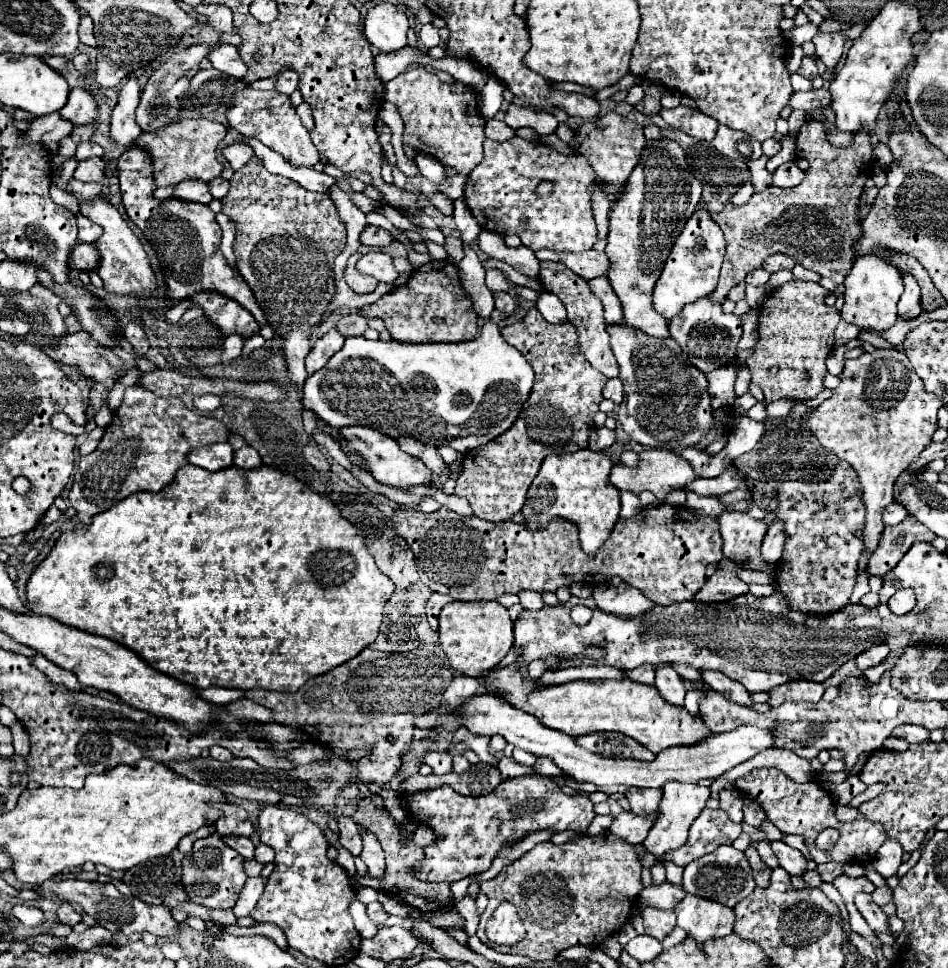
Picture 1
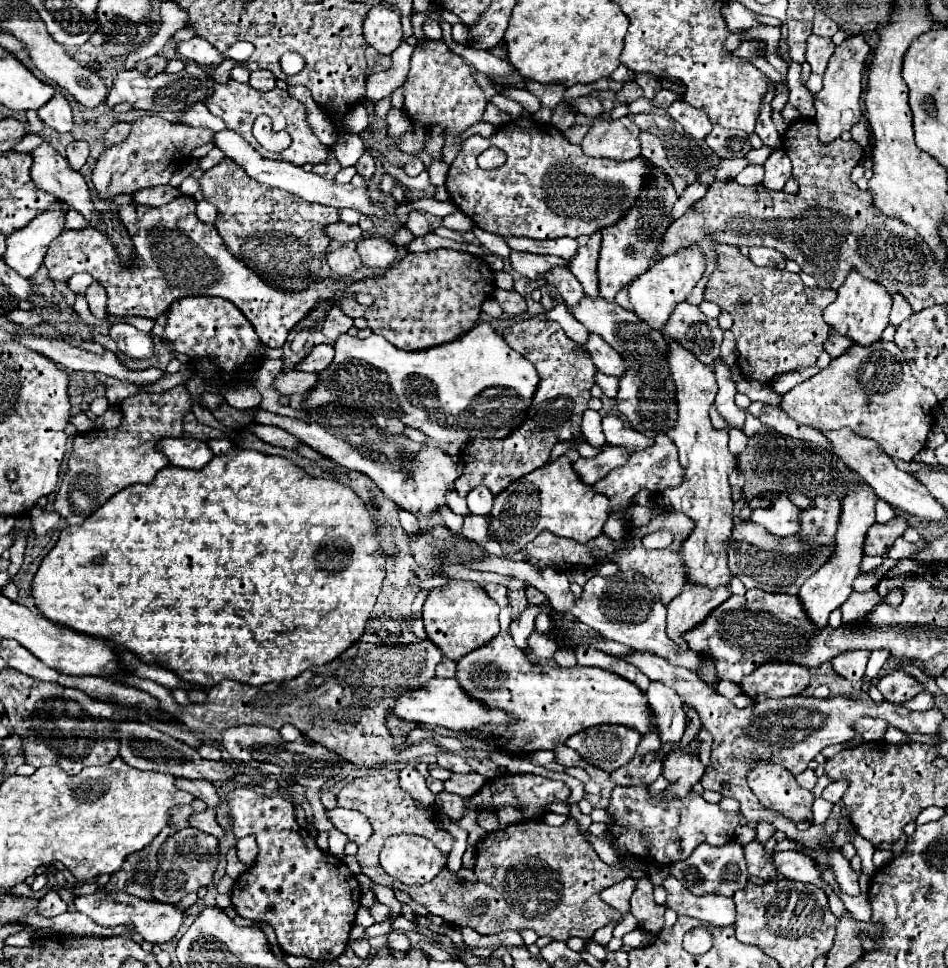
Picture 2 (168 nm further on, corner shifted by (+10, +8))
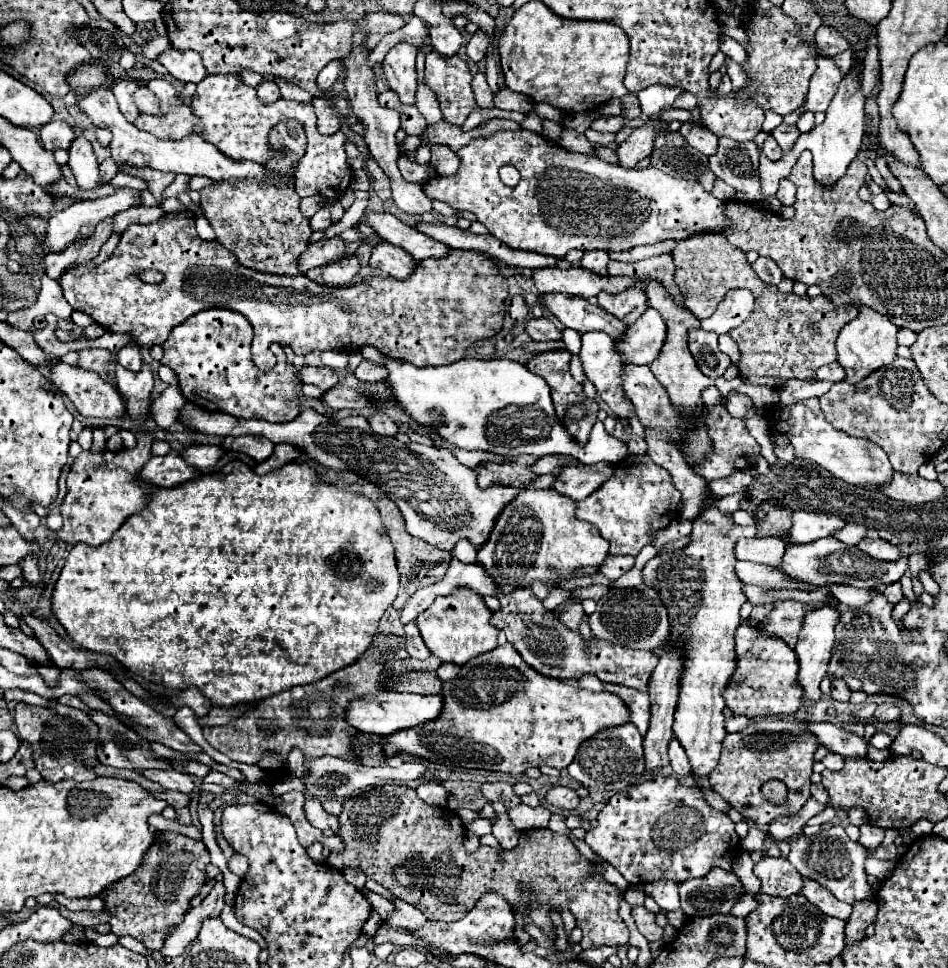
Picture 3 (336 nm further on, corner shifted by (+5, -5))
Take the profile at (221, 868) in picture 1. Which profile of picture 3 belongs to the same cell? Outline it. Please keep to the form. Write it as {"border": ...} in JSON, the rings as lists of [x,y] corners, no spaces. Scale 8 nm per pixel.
{"border":[[[163,832],[161,844],[153,844],[139,870],[131,874],[131,878],[123,878],[111,886],[105,900],[105,910],[113,914],[109,920],[111,932],[117,936],[133,936],[149,950],[157,952],[167,928],[183,922],[191,898],[197,896],[205,884],[205,868],[209,862],[209,850],[201,840],[191,840],[175,832]]]}

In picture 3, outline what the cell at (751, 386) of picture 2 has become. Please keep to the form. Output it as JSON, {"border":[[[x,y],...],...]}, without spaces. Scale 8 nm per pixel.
{"border":[[[731,392],[731,394],[727,396],[727,404],[725,404],[725,406],[727,406],[727,410],[729,410],[731,416],[735,416],[735,418],[743,418],[745,412],[753,406],[753,402],[751,402],[751,398],[745,396],[745,394]]]}

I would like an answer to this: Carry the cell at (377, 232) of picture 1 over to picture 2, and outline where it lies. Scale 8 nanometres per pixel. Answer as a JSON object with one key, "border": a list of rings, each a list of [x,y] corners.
{"border":[[[336,221],[336,223],[326,227],[326,235],[334,241],[340,241],[340,243],[352,243],[352,241],[358,241],[362,237],[362,229],[358,225]]]}

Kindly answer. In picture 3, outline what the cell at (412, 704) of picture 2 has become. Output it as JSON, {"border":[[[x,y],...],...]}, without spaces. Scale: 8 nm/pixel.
{"border":[[[385,692],[375,698],[361,698],[361,702],[351,702],[347,708],[347,720],[359,732],[389,736],[407,728],[423,726],[425,722],[437,720],[443,712],[443,694],[401,694],[401,692]]]}

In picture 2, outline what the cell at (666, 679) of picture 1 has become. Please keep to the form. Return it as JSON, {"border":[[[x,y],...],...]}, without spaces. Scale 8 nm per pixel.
{"border":[[[650,683],[646,697],[654,713],[662,743],[680,741],[686,729],[686,715],[682,711],[682,699],[678,697],[678,693],[662,683]]]}

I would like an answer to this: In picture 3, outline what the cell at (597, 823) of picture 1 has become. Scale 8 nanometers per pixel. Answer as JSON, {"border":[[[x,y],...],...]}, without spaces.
{"border":[[[519,804],[513,810],[507,810],[511,822],[517,826],[517,830],[533,830],[533,828],[545,828],[551,820],[551,810],[545,806],[531,808],[527,804]]]}

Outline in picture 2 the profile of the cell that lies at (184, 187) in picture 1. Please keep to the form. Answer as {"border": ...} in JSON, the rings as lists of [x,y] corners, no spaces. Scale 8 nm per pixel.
{"border":[[[158,185],[150,189],[140,189],[138,193],[132,195],[132,201],[138,205],[150,205],[150,207],[162,207],[170,201],[180,197],[180,191],[170,187],[170,185]]]}

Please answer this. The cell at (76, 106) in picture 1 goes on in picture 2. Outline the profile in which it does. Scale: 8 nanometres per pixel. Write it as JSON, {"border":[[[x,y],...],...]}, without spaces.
{"border":[[[56,93],[44,107],[40,107],[38,117],[58,133],[68,133],[72,129],[72,109],[62,93]]]}

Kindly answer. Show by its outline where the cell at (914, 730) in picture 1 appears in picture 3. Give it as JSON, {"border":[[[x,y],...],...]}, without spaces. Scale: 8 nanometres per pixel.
{"border":[[[831,722],[813,724],[813,726],[809,726],[809,730],[819,738],[821,746],[827,746],[835,754],[843,754],[849,758],[867,754],[865,738],[861,738],[849,730],[843,730],[843,728],[835,728],[835,724],[831,724]]]}

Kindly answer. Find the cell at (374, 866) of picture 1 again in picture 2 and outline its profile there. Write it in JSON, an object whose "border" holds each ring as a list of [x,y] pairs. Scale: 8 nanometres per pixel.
{"border":[[[334,807],[330,811],[326,811],[330,823],[334,825],[334,829],[342,831],[350,841],[354,843],[366,843],[370,839],[370,821],[358,813],[358,811],[350,811],[350,809],[342,809],[342,807]]]}

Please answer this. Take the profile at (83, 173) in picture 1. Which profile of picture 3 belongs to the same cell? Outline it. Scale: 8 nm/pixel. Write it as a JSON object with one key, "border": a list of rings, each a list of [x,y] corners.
{"border":[[[75,138],[71,148],[69,148],[69,166],[73,170],[73,176],[79,184],[79,188],[89,190],[101,186],[101,176],[99,176],[99,162],[93,154],[91,144],[85,138]]]}

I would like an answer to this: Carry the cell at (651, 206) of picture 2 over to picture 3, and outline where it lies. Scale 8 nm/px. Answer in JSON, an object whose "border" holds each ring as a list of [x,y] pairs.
{"border":[[[637,282],[635,286],[629,286],[619,294],[601,292],[597,296],[597,304],[615,318],[619,318],[621,322],[625,322],[627,326],[631,326],[647,306],[645,290],[647,290],[647,282]]]}

